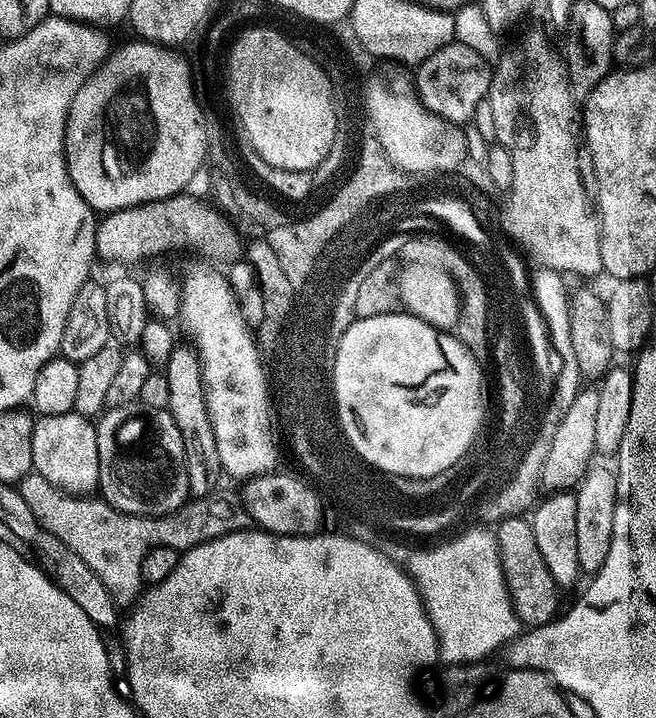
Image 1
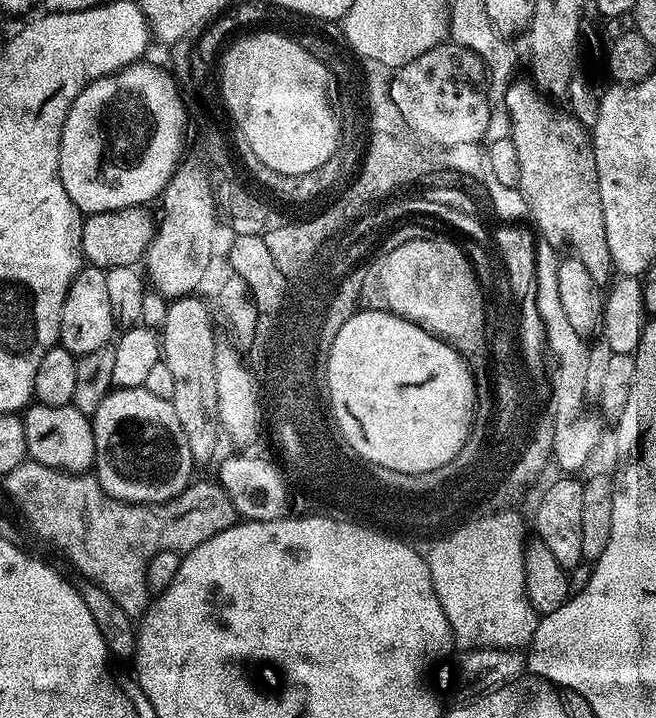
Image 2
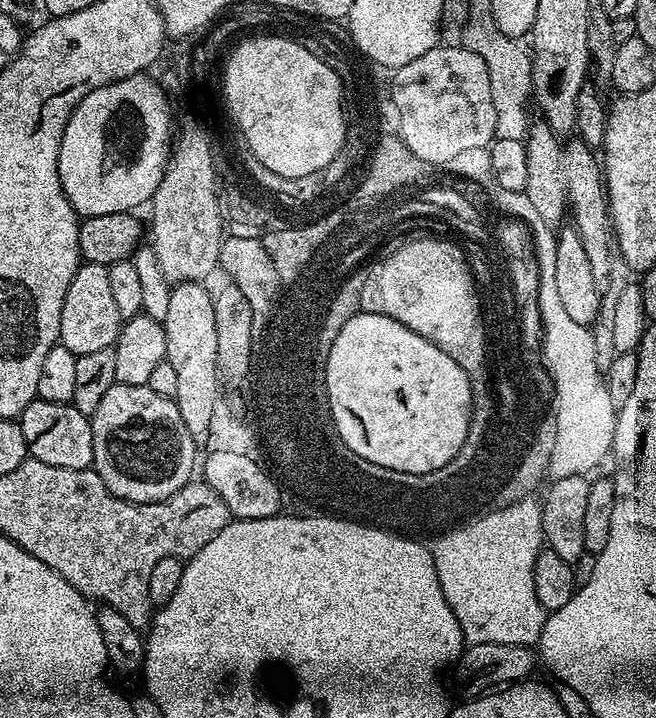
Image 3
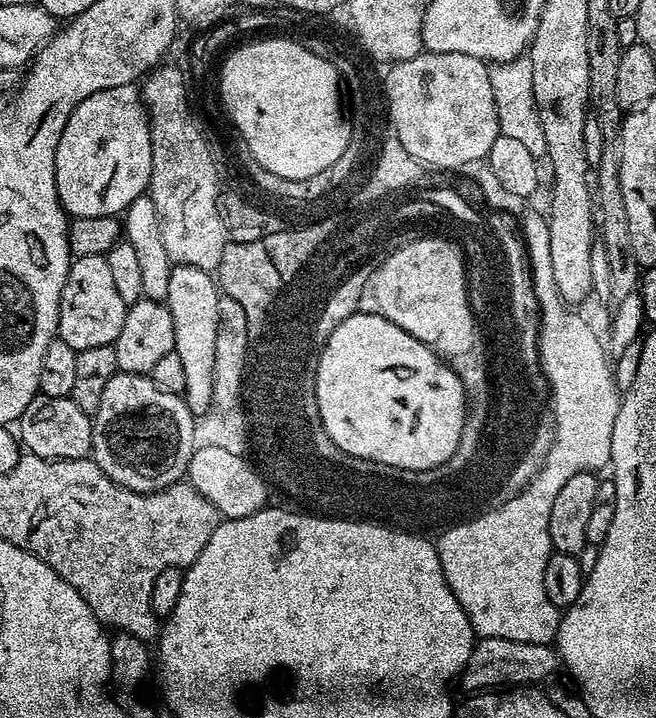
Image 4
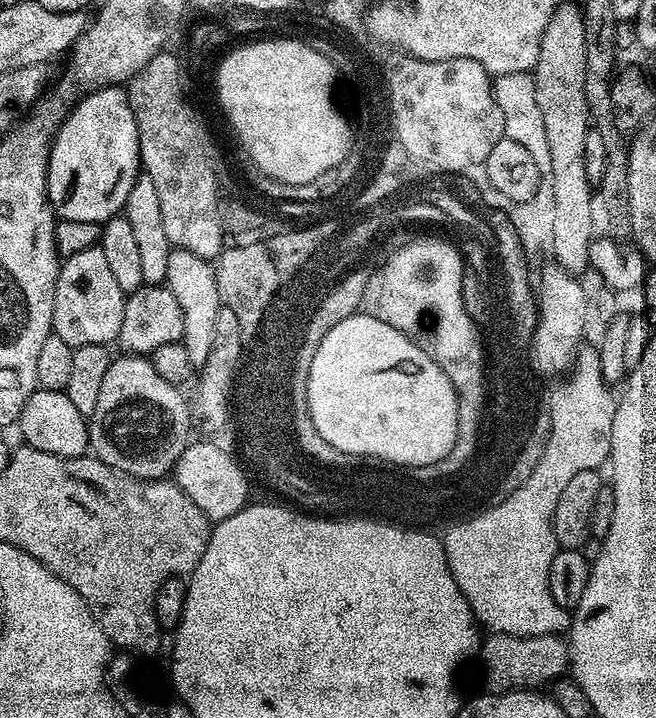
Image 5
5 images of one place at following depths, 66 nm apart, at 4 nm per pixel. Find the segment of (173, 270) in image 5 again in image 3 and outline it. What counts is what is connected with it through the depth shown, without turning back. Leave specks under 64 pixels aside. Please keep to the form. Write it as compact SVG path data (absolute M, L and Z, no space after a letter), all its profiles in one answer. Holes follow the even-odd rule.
M200 282L177 284L172 289L170 306L164 319L164 333L166 334L166 354L164 359L174 366L178 378L178 394L174 397L178 406L178 414L182 414L182 422L186 422L186 430L197 442L203 441L209 435L214 406L219 394L218 370L218 330L214 326L213 293L204 289Z

